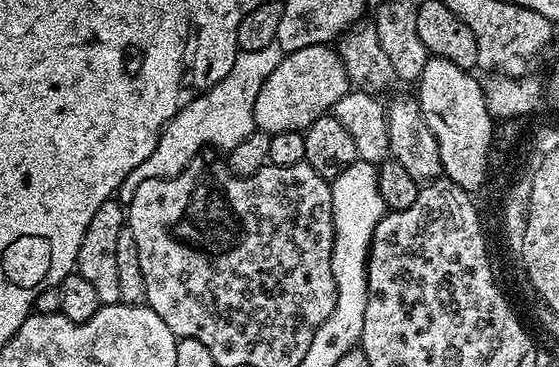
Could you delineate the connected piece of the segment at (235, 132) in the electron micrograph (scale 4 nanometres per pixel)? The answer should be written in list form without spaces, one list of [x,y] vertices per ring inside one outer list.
[[[277,42],[267,45],[267,49],[238,51],[235,65],[231,65],[231,73],[227,73],[223,81],[195,97],[191,105],[171,117],[169,124],[161,131],[161,137],[155,145],[155,153],[151,153],[151,157],[147,157],[143,165],[135,165],[135,169],[127,173],[121,183],[120,198],[125,201],[132,199],[135,189],[139,189],[143,181],[175,177],[194,162],[192,159],[204,147],[218,147],[221,153],[235,149],[235,145],[239,145],[239,141],[243,141],[243,137],[250,135],[256,128],[255,97],[259,97],[263,81],[267,81],[267,77],[275,73],[282,54],[281,46]]]

